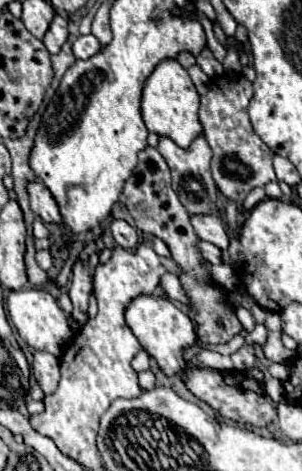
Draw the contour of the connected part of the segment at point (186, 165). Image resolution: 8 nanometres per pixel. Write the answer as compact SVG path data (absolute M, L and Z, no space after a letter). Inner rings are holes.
M199 136L187 150L179 148L177 144L173 144L173 140L169 138L159 138L159 148L161 156L167 160L169 168L171 168L171 176L173 176L173 190L179 196L179 202L185 206L185 210L189 212L189 216L203 216L203 214L213 214L217 212L217 188L213 184L211 178L211 170L209 170L209 160L211 160L211 148L205 142L203 136Z

